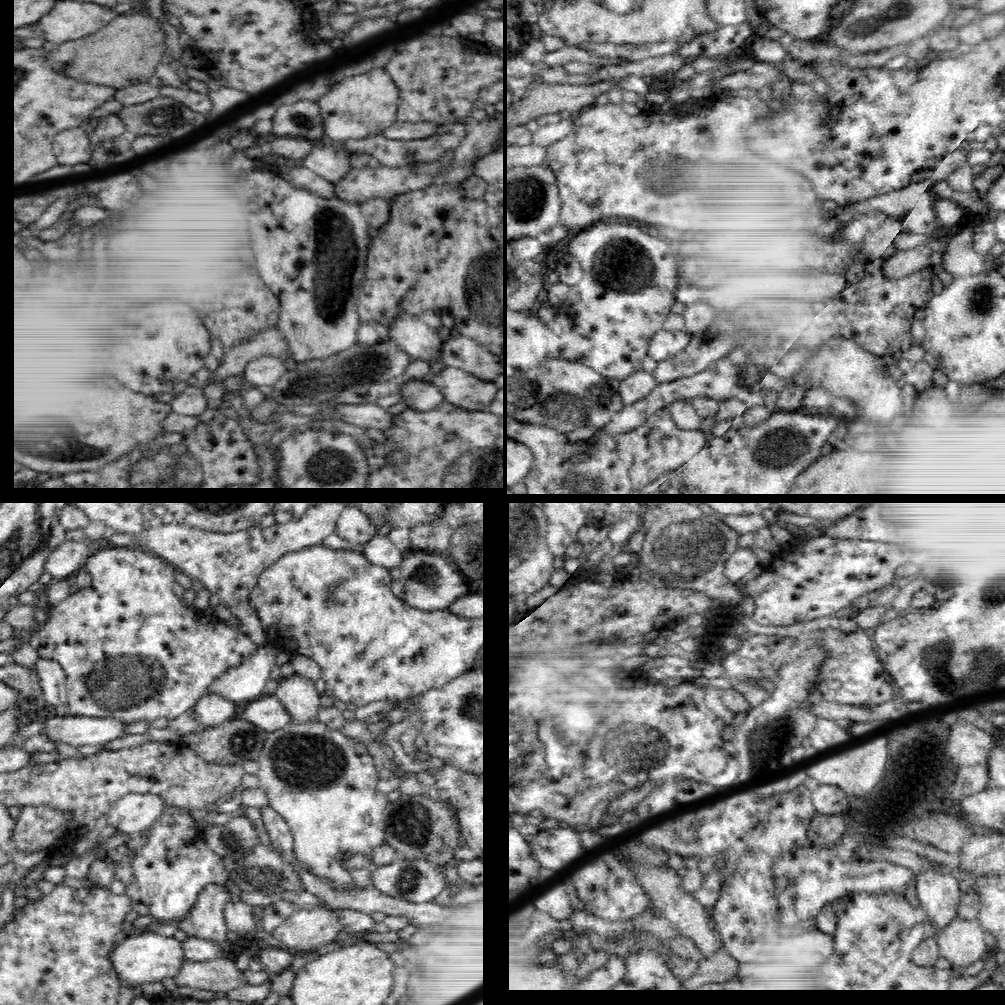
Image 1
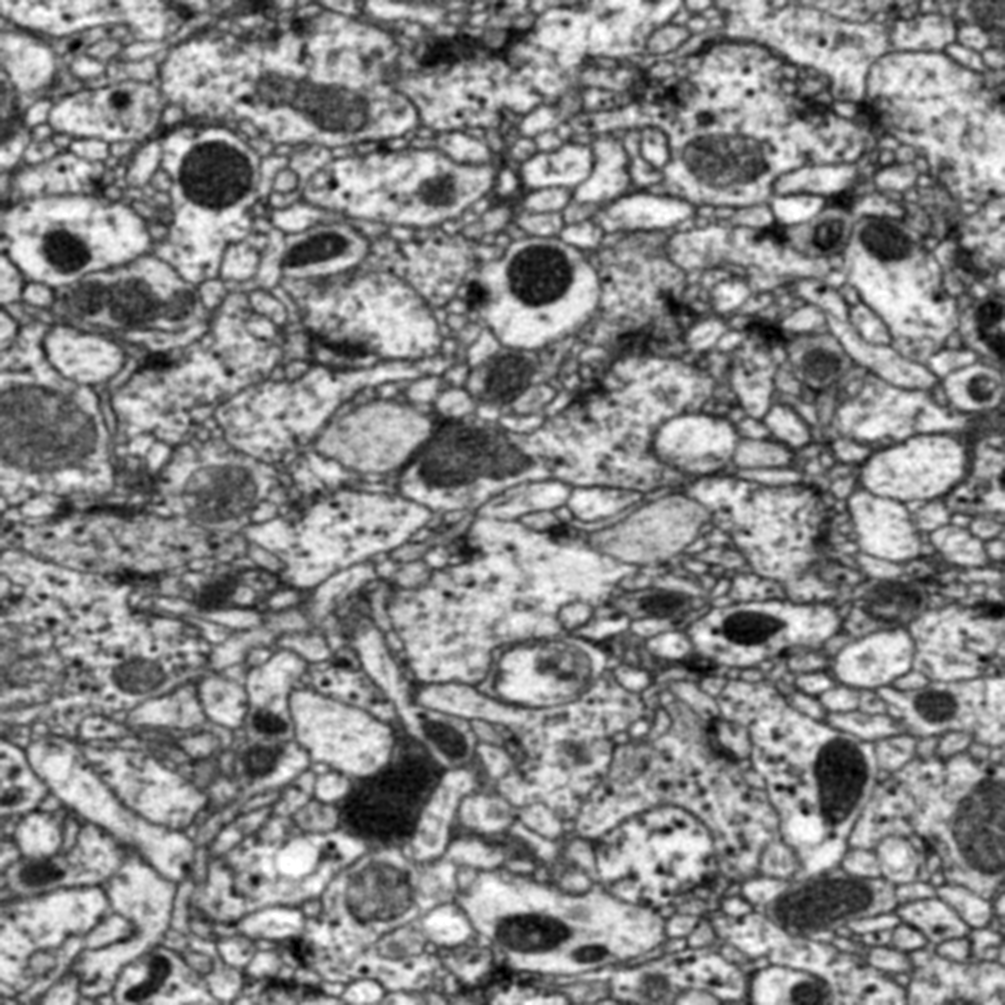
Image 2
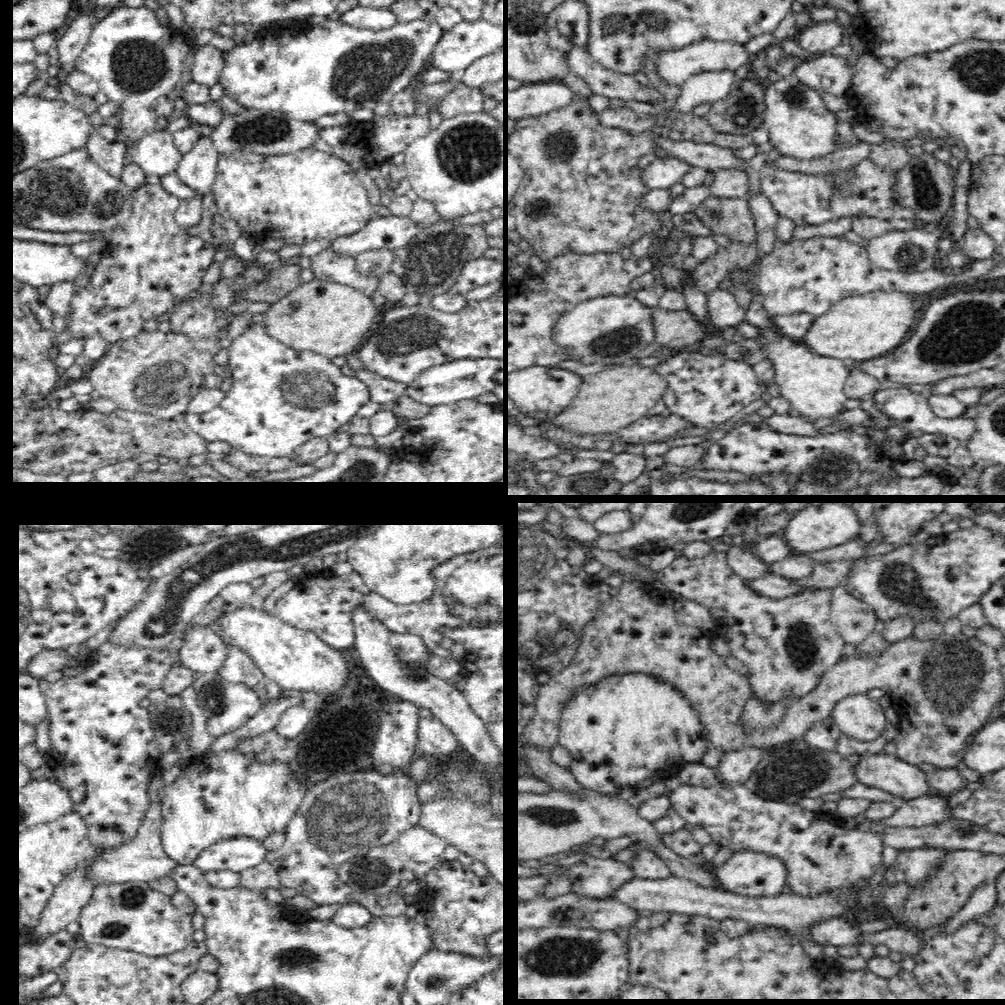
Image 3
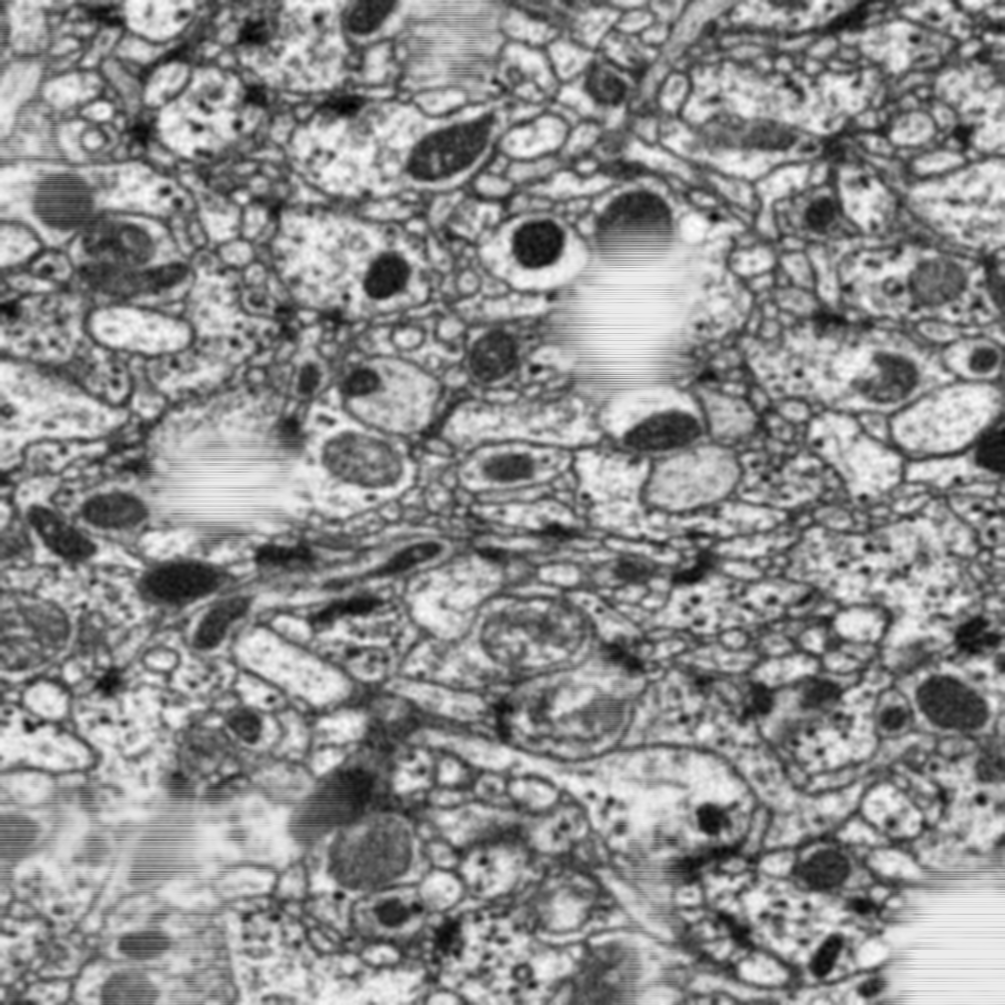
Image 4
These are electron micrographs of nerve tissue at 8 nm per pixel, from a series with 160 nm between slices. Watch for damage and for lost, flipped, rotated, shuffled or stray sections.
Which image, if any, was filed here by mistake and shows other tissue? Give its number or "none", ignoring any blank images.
none

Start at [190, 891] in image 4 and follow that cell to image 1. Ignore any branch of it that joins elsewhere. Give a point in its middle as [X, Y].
[614, 969]

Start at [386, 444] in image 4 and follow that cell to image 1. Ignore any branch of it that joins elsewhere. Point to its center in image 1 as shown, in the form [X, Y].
[812, 577]

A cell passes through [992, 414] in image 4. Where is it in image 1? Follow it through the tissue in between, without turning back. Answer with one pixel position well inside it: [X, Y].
[345, 983]

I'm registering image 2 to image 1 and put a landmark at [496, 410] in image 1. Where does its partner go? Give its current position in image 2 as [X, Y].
[984, 954]

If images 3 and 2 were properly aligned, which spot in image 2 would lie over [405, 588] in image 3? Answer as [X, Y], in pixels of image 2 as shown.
[444, 664]

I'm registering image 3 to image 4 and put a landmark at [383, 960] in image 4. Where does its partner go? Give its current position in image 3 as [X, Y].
[358, 920]

